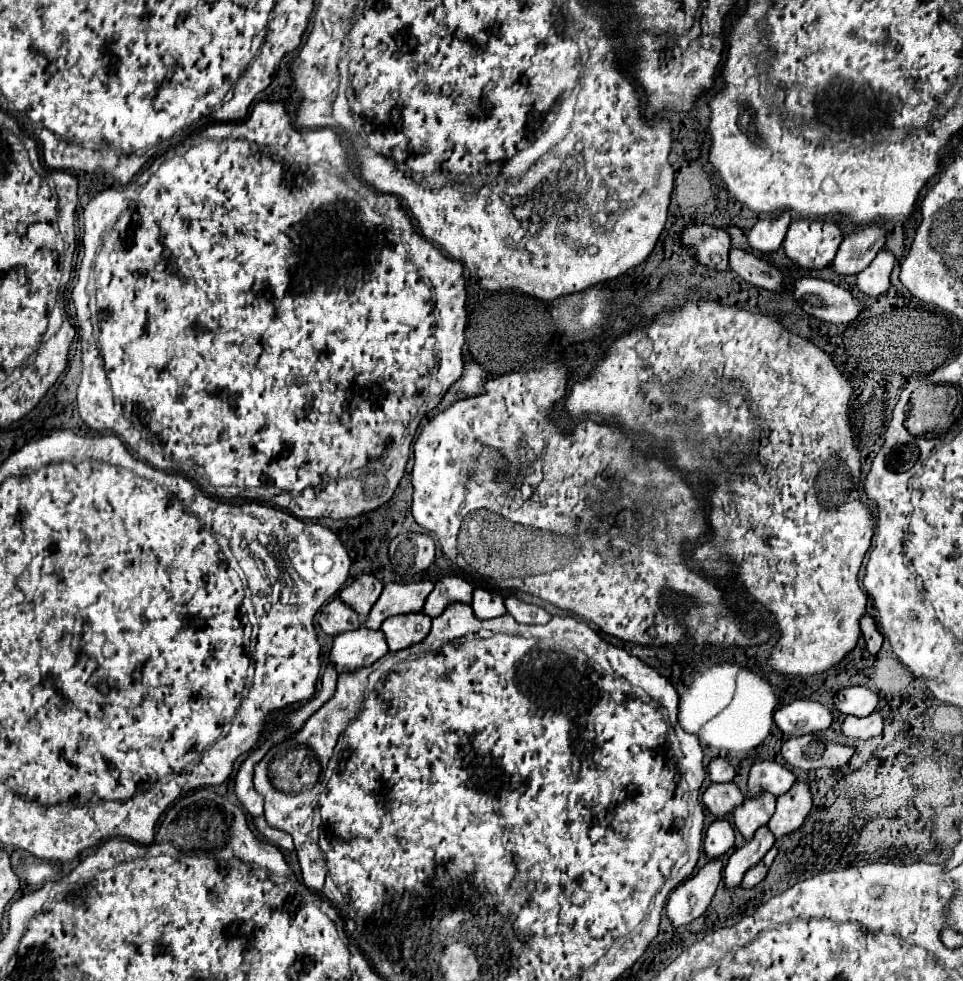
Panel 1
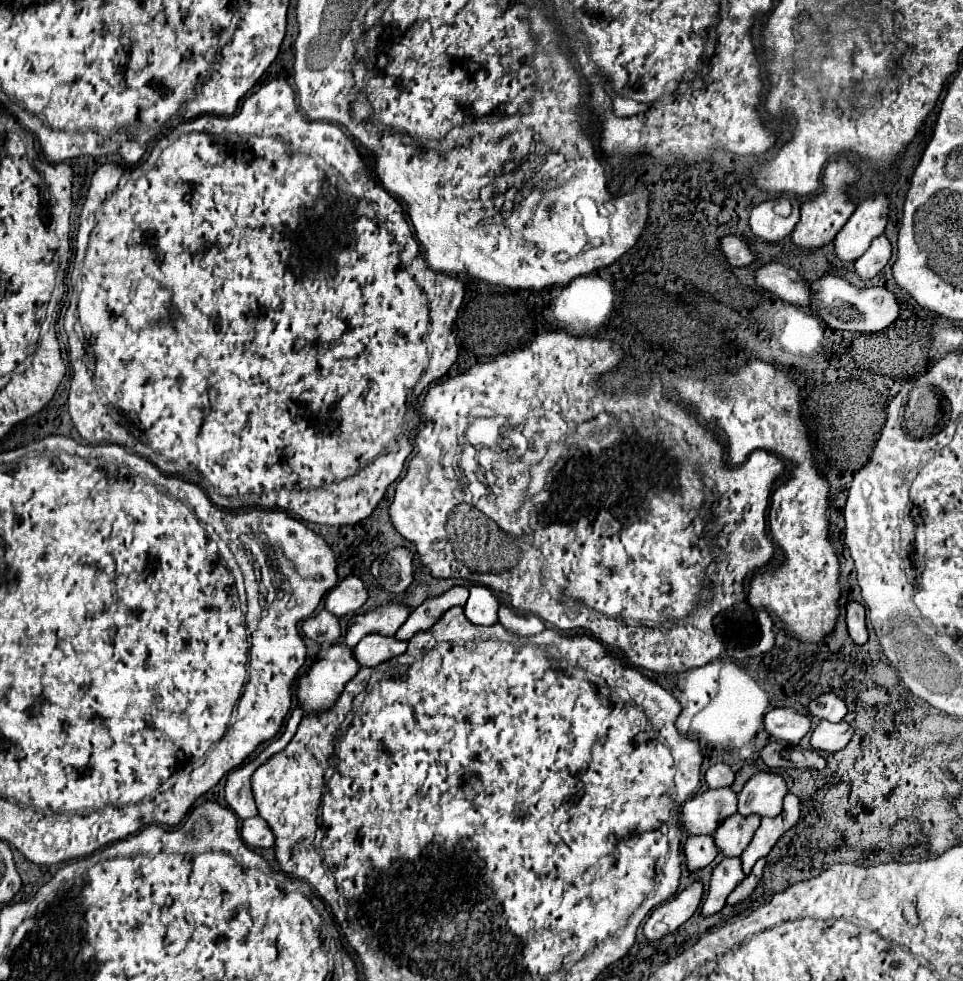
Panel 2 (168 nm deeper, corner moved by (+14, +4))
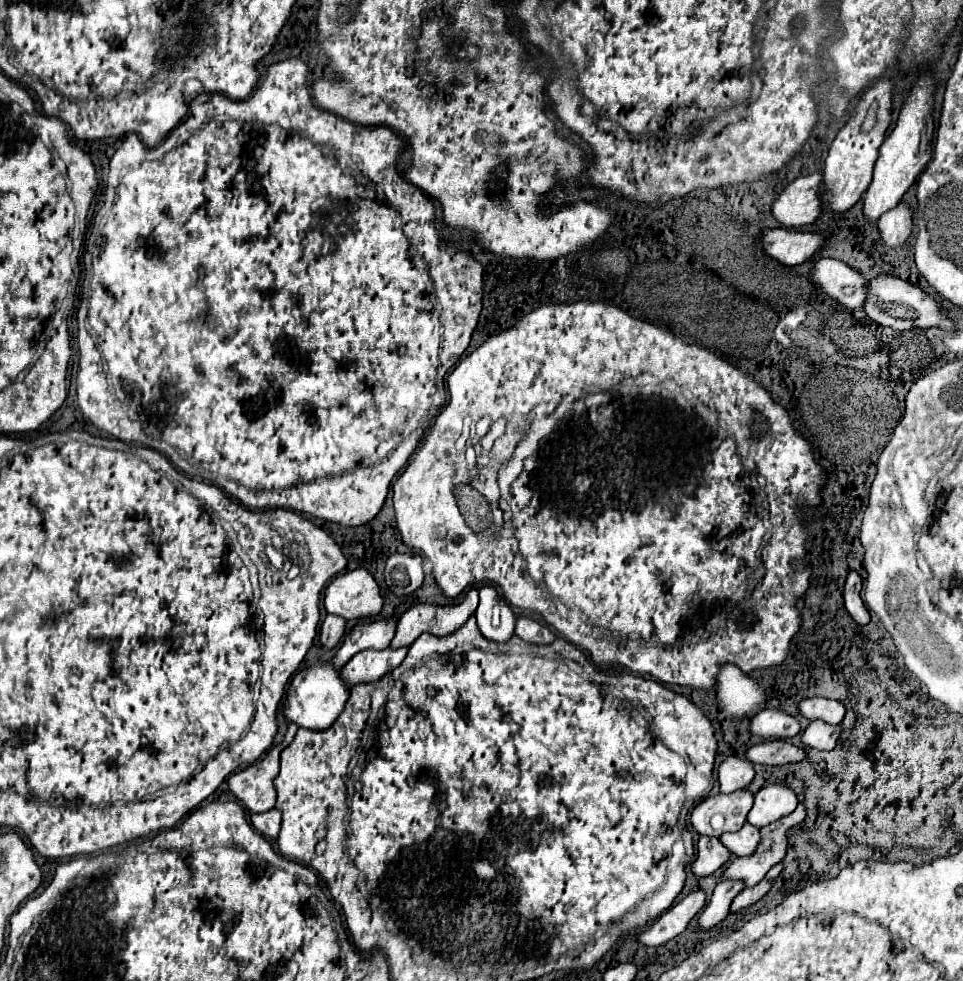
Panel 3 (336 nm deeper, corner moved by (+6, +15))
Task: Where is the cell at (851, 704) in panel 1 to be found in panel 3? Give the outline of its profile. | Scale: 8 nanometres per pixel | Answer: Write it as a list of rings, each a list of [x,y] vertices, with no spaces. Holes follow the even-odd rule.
[[[806,698],[798,704],[798,710],[808,720],[822,720],[826,724],[840,724],[846,710],[838,700],[830,698]]]

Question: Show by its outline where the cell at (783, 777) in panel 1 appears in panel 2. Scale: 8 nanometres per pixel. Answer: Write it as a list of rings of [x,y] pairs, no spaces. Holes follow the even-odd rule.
[[[754,773],[738,793],[738,813],[758,813],[762,817],[776,817],[782,811],[782,799],[788,793],[786,781],[778,773]]]

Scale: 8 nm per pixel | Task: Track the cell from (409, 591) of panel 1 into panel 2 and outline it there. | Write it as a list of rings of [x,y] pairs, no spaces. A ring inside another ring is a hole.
[[[388,601],[382,607],[370,609],[362,615],[354,615],[348,621],[348,631],[346,631],[346,645],[348,647],[356,647],[356,643],[368,635],[368,633],[382,633],[382,635],[394,635],[400,625],[408,619],[410,615],[410,607],[402,605],[402,603],[394,603]]]

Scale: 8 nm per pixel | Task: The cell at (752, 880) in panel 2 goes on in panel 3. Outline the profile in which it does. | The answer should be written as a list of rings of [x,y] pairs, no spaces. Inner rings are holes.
[[[776,864],[774,868],[770,868],[770,872],[766,874],[766,878],[764,878],[758,886],[754,886],[754,888],[744,888],[744,890],[734,898],[730,910],[732,910],[732,912],[738,912],[738,910],[742,910],[742,908],[746,908],[746,906],[756,904],[756,902],[770,890],[772,882],[778,878],[780,872],[782,872],[782,864]]]

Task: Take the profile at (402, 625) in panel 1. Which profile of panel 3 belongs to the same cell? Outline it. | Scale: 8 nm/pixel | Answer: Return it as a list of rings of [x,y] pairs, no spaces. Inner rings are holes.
[[[386,648],[382,652],[378,650],[364,650],[354,656],[344,668],[342,668],[342,680],[346,680],[346,688],[354,688],[356,684],[370,684],[380,680],[384,674],[392,672],[396,666],[402,664],[406,658],[408,648]]]

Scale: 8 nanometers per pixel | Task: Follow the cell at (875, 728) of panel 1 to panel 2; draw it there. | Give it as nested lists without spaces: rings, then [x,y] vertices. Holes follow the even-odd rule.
[[[820,721],[818,727],[812,731],[810,745],[816,751],[840,751],[842,747],[848,745],[852,735],[854,735],[854,727],[848,721],[840,721],[840,723]]]

